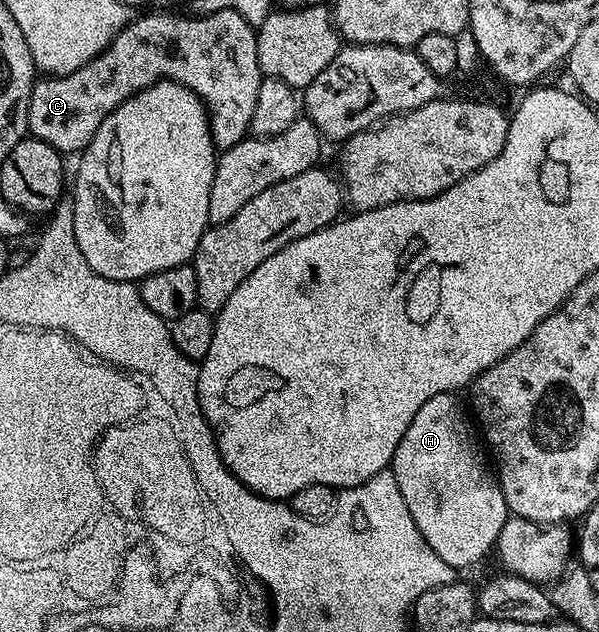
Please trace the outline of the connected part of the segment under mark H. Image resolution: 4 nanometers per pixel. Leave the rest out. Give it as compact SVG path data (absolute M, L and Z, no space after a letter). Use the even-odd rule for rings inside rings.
M451 393L429 397L429 401L425 401L425 405L417 409L417 417L409 421L409 429L405 429L405 437L401 437L401 445L397 445L397 453L391 458L389 469L397 477L401 497L405 497L409 514L413 516L429 549L433 549L433 553L437 553L437 557L441 557L445 565L462 569L481 562L490 551L492 554L496 550L499 534L509 518L509 512L496 472L487 468L488 456L477 434L476 424L469 418L465 407L463 412L462 405L455 399L458 398Z

